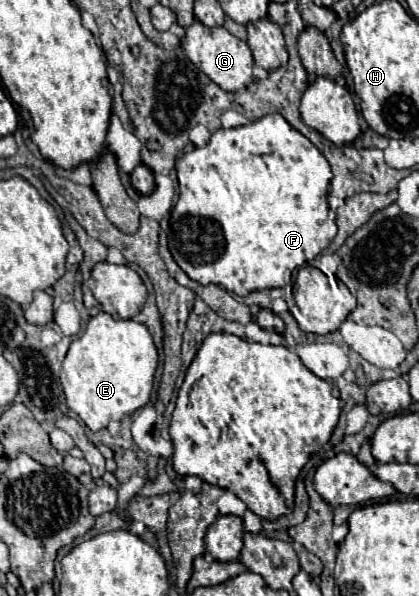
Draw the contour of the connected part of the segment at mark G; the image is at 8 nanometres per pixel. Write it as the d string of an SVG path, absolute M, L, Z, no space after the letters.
M195 21L185 37L183 37L183 49L191 63L199 67L213 83L217 83L223 91L239 91L245 89L253 81L253 55L245 41L233 37L225 27L207 27L201 21Z

